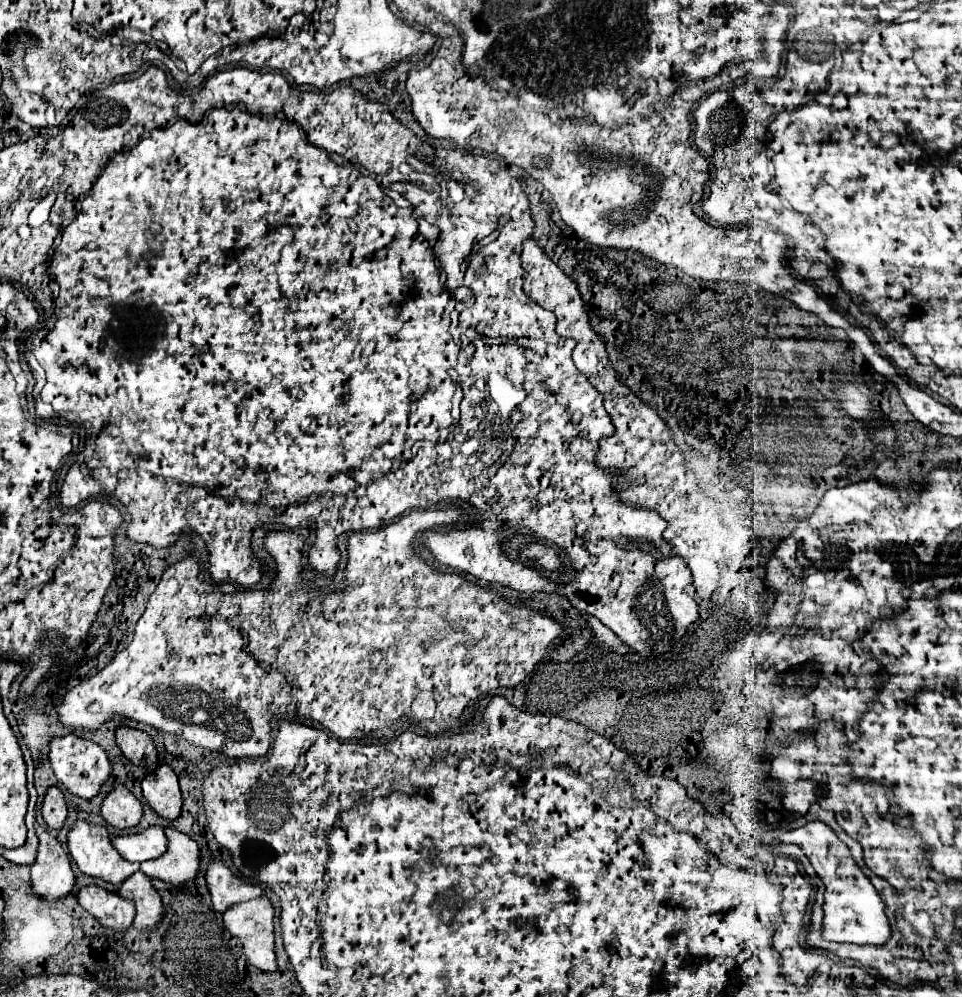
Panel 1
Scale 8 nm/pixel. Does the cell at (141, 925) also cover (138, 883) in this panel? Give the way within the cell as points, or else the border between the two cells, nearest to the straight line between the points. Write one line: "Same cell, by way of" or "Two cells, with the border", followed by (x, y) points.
Same cell, by way of (147, 900)

